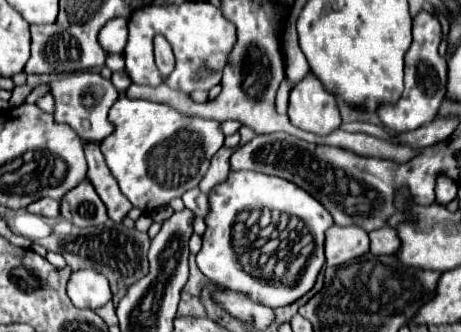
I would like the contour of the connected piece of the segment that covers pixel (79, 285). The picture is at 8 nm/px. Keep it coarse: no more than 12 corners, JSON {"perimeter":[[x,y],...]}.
{"perimeter":[[80,269],[68,281],[78,309],[98,309],[112,301],[102,273]]}

